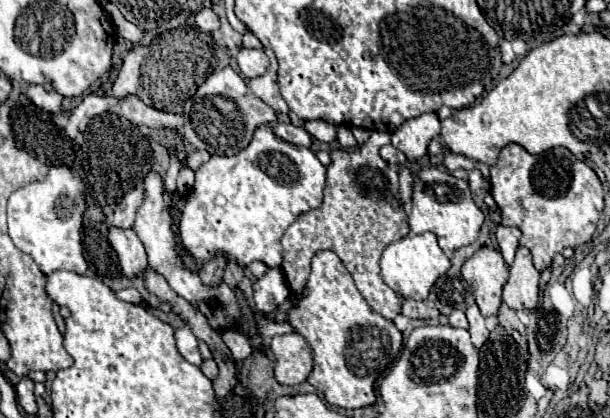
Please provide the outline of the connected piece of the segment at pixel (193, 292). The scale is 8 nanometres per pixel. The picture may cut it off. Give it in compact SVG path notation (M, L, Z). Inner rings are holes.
M150 171L146 175L146 179L144 179L144 191L146 191L146 199L144 199L144 203L140 205L140 209L136 213L134 229L136 229L140 241L146 247L148 265L154 271L158 271L180 297L184 297L198 311L202 311L214 329L218 329L218 331L220 329L222 331L236 331L238 325L240 325L240 321L242 321L242 313L240 313L234 289L228 287L224 281L220 281L218 285L204 285L202 279L200 279L200 275L188 271L184 267L182 259L180 259L180 251L178 251L178 245L174 241L174 231L172 231L170 207L164 201L164 193L162 193L162 177L158 173Z

